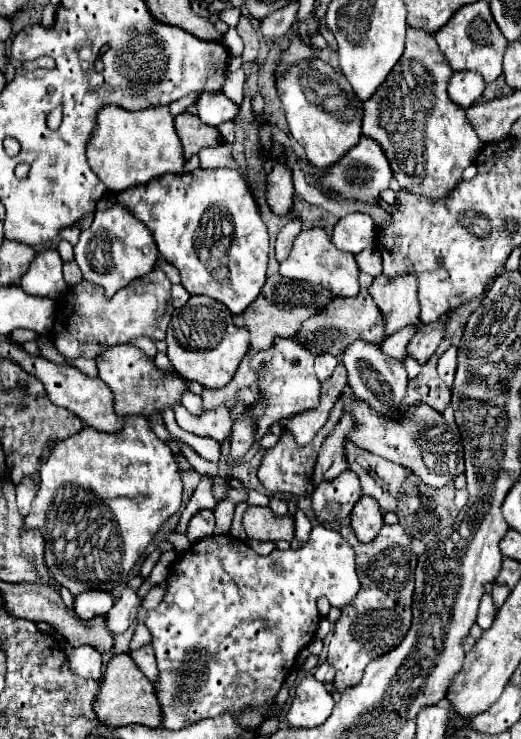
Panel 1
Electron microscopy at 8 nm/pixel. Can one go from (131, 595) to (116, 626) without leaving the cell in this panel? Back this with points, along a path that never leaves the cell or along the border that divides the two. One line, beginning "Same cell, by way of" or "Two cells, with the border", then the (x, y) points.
Same cell, by way of (125, 611)

